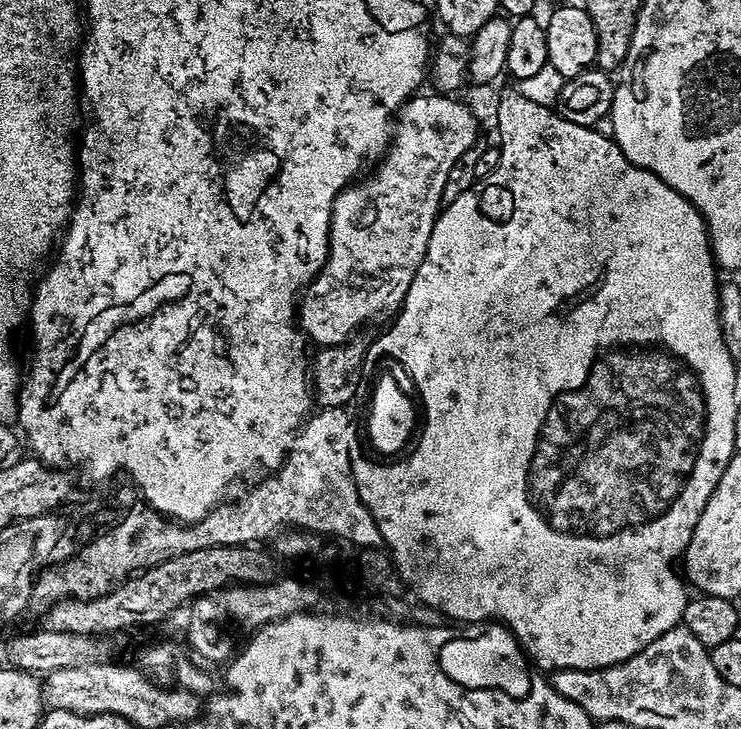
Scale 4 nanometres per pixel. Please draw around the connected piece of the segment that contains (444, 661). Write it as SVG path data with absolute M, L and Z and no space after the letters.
M494 622L485 628L482 634L472 638L449 637L439 652L439 665L443 673L468 689L496 689L511 697L528 696L534 678L530 676L530 662L519 640L503 623Z

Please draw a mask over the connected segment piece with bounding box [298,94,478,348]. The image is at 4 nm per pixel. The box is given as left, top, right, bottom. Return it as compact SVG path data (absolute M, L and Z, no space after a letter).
M448 94L424 95L413 95L400 109L392 143L375 165L376 173L373 176L365 175L359 182L350 184L334 202L328 263L308 286L298 304L300 331L320 348L339 348L352 340L367 320L375 316L392 318L399 312L410 290L410 282L414 282L418 266L422 266L424 261L436 217L442 211L450 170L458 158L478 141L476 116L462 101L456 100L460 98Z

